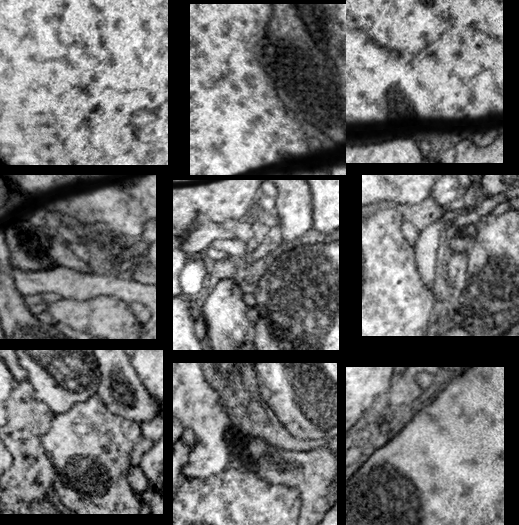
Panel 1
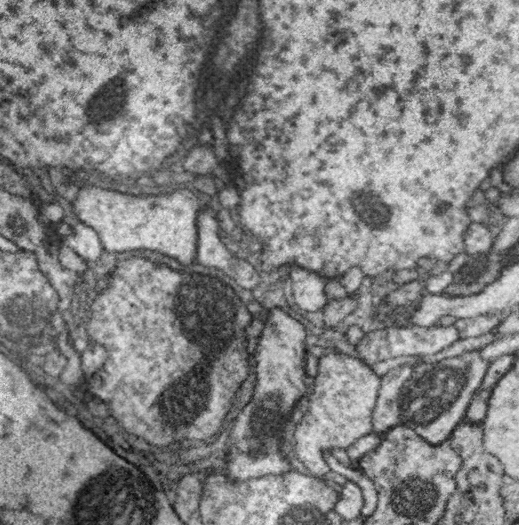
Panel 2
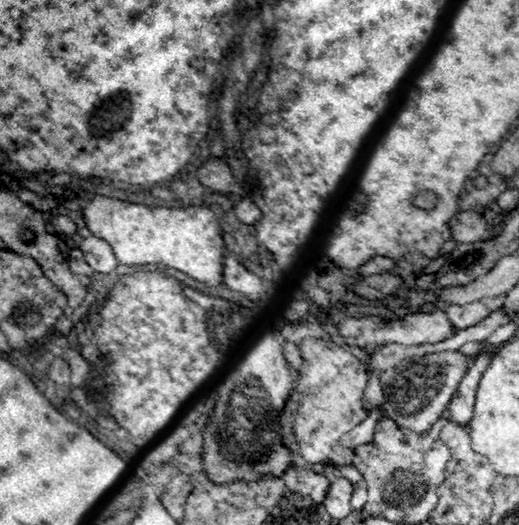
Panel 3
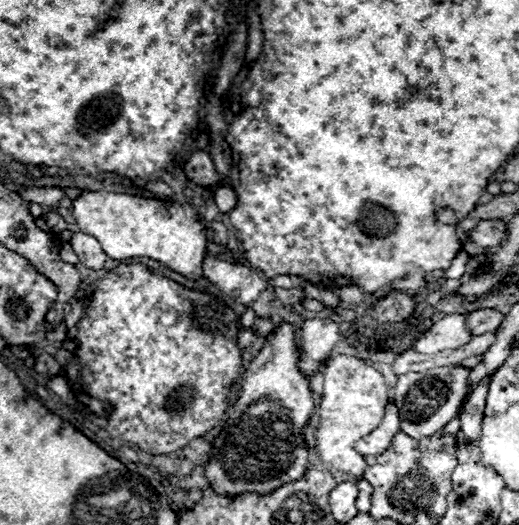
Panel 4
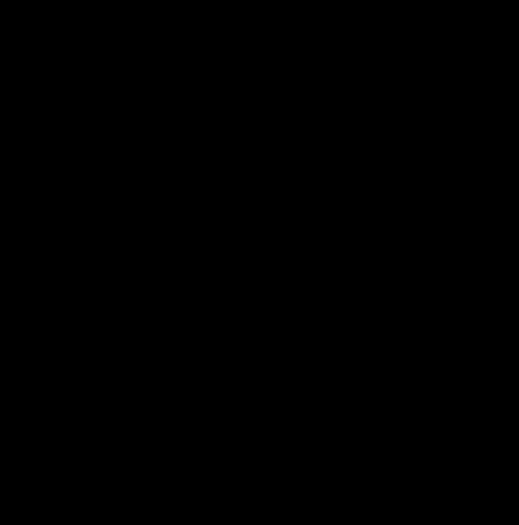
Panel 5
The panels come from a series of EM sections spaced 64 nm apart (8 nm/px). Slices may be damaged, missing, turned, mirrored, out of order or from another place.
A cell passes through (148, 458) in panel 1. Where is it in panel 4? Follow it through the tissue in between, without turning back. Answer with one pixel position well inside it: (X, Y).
(343, 503)

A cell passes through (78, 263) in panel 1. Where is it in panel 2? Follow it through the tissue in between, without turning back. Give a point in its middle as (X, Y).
(437, 285)

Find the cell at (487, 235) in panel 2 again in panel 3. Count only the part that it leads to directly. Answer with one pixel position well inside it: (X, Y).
(469, 227)

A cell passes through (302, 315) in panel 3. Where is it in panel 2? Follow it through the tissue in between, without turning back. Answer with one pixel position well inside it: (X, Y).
(338, 310)

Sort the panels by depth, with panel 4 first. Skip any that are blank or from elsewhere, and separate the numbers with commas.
4, 3, 2, 1

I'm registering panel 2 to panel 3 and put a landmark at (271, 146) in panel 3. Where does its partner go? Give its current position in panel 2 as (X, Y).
(252, 133)

